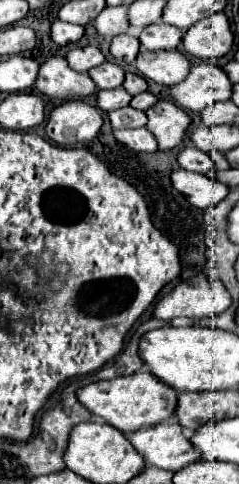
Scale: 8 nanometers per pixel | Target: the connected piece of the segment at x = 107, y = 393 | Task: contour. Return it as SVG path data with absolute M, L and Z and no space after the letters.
M140 369L133 375L119 376L111 381L91 383L77 391L77 399L93 415L103 417L109 425L113 425L123 433L135 433L145 425L157 425L161 421L167 421L175 417L175 407L177 407L175 389L167 389L163 381L155 381L155 377L151 377L151 373L145 369Z

